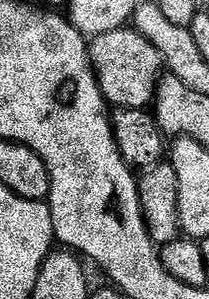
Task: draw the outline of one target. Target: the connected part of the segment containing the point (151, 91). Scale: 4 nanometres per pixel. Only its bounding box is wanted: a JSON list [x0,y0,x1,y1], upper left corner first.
[90,28,165,110]

